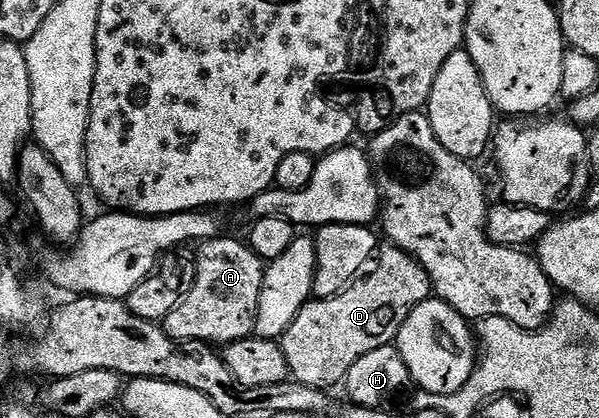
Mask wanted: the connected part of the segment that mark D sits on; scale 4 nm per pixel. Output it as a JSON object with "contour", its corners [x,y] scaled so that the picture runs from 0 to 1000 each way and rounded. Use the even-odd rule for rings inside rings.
{"contour":[[[639,584],[616,651],[599,658],[574,699],[563,701],[559,711],[513,720],[509,734],[494,754],[487,782],[481,782],[481,792],[467,809],[471,837],[481,859],[486,904],[503,921],[539,935],[551,935],[556,921],[569,923],[581,897],[581,878],[588,878],[588,868],[594,868],[601,849],[614,849],[614,840],[628,840],[628,830],[653,823],[663,809],[674,763],[681,763],[694,732],[720,718],[720,711],[718,670],[705,632],[668,591]]]}

